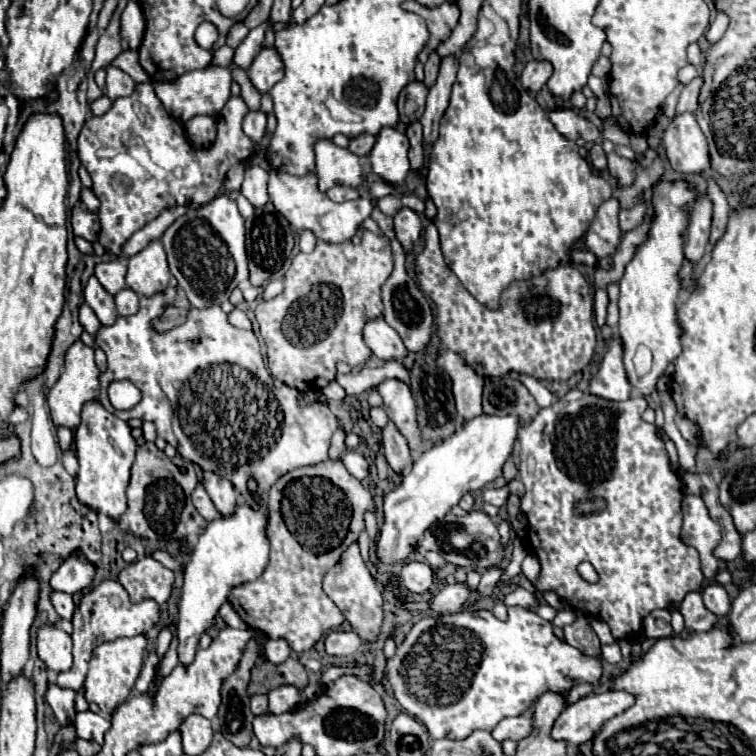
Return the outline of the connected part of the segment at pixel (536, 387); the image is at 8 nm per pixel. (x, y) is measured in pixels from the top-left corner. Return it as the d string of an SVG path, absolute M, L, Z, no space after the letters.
M509 372L507 376L521 380L521 382L527 386L527 390L533 394L535 402L539 404L539 408L547 408L547 406L551 406L551 402L553 402L553 394L551 394L551 392L537 380L537 378L531 378L531 376L525 376L525 374L513 374L513 372Z

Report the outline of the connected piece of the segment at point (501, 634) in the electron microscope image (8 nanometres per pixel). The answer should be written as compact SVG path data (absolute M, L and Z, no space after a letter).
M511 606L507 622L497 620L489 610L421 618L397 646L395 656L387 660L385 676L401 708L419 720L431 738L463 740L473 730L491 732L503 718L527 712L545 690L567 692L579 682L599 684L601 660L583 656L565 640L555 638L551 622L521 606Z

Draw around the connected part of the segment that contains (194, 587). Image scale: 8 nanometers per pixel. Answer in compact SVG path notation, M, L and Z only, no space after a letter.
M265 498L259 500L259 510L253 510L249 504L239 504L235 514L229 518L219 518L207 524L205 532L199 536L193 552L191 552L191 560L185 564L185 584L181 588L181 598L179 598L179 606L177 606L177 620L175 620L175 634L179 640L177 646L177 654L179 654L179 662L183 666L191 664L191 660L195 658L197 652L197 644L201 634L205 634L213 624L215 624L215 616L219 612L219 608L227 602L229 592L243 584L243 582L251 582L257 580L269 560L269 540L265 536L265 524L267 524L267 502Z

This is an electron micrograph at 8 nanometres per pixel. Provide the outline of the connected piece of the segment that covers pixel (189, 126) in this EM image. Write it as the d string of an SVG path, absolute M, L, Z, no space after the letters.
M195 116L185 124L185 134L193 146L207 148L215 142L215 136L217 136L215 120L205 116Z

